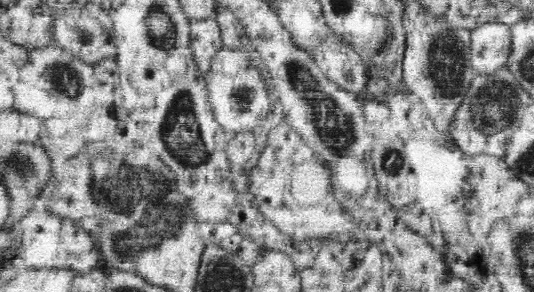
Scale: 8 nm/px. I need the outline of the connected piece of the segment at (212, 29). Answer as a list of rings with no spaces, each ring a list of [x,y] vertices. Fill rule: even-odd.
[[[216,16],[195,19],[188,17],[189,42],[194,61],[205,74],[213,57],[221,50],[222,38]]]

